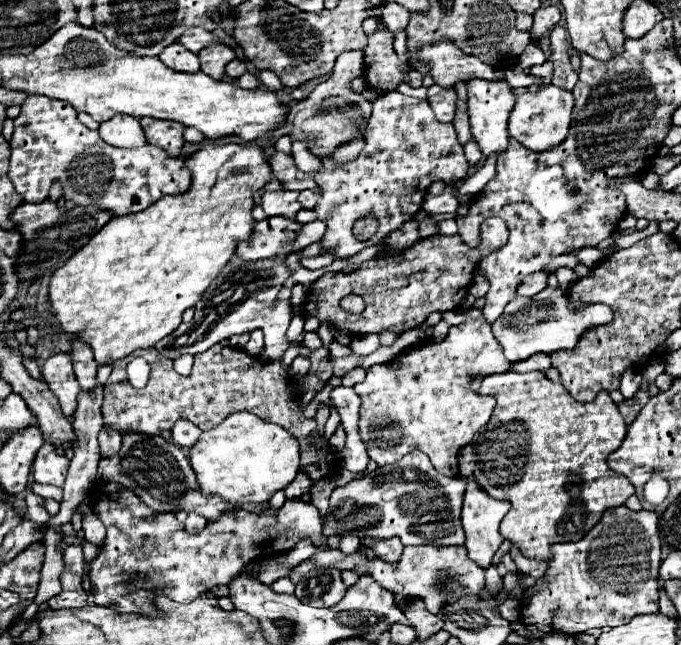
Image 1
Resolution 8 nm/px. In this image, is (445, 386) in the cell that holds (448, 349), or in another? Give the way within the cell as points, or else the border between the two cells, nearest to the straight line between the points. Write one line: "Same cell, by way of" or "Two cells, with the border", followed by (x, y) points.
Same cell, by way of (445, 366)

